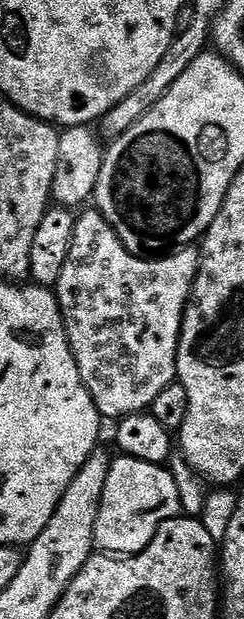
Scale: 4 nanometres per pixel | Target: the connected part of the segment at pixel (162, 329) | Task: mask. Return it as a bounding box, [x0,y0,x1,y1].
[53,210,200,422]

